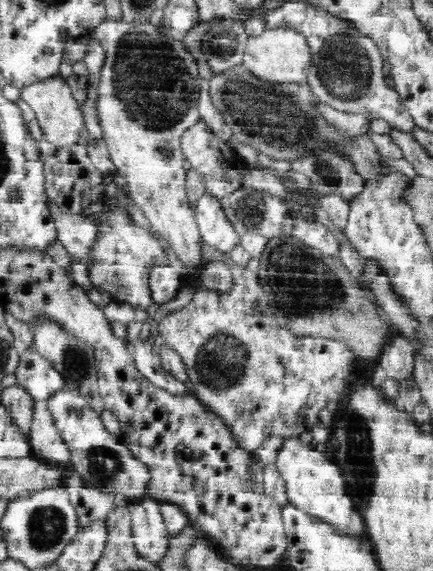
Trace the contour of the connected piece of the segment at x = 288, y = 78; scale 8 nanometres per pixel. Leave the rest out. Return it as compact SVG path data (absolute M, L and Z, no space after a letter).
M266 28L258 36L248 39L243 54L243 67L261 81L280 84L304 84L313 68L313 54L307 38L296 28Z

